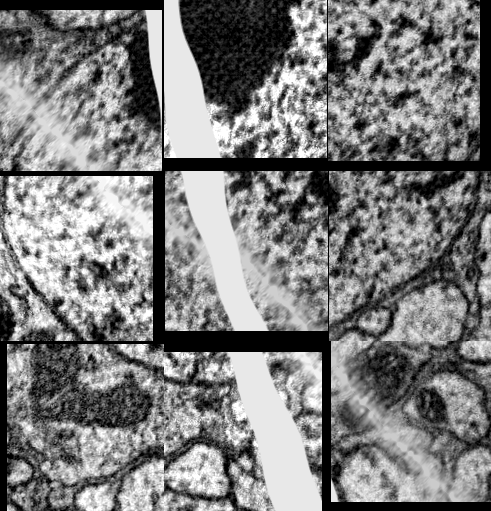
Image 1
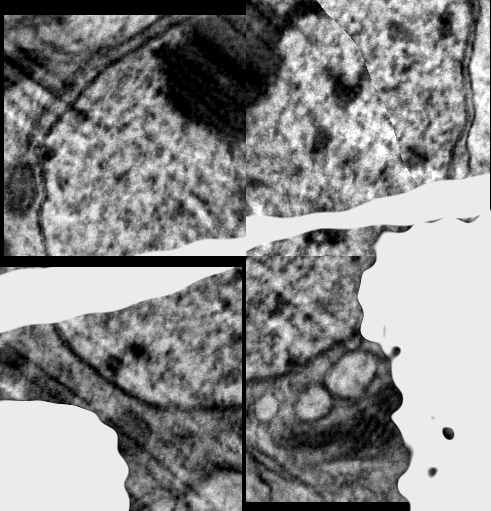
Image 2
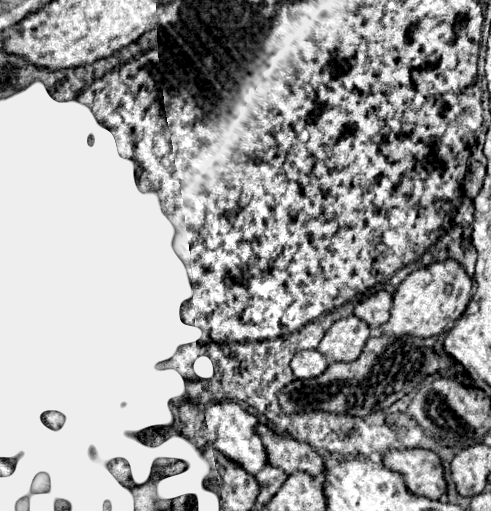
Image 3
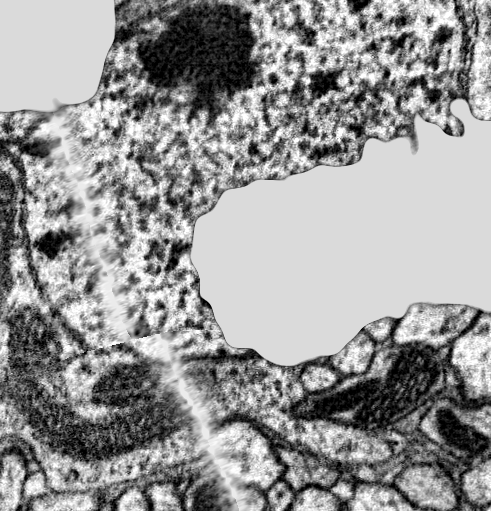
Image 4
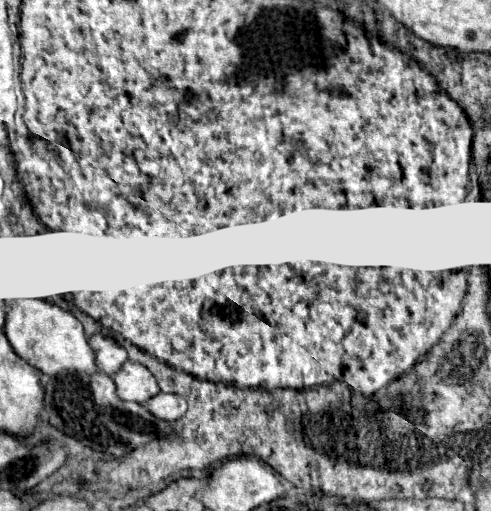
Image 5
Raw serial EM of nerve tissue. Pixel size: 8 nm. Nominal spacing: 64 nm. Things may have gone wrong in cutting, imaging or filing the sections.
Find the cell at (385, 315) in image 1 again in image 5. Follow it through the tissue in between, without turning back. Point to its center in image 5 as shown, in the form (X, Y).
(109, 358)

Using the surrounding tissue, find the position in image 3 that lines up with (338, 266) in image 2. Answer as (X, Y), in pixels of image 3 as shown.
(331, 232)

